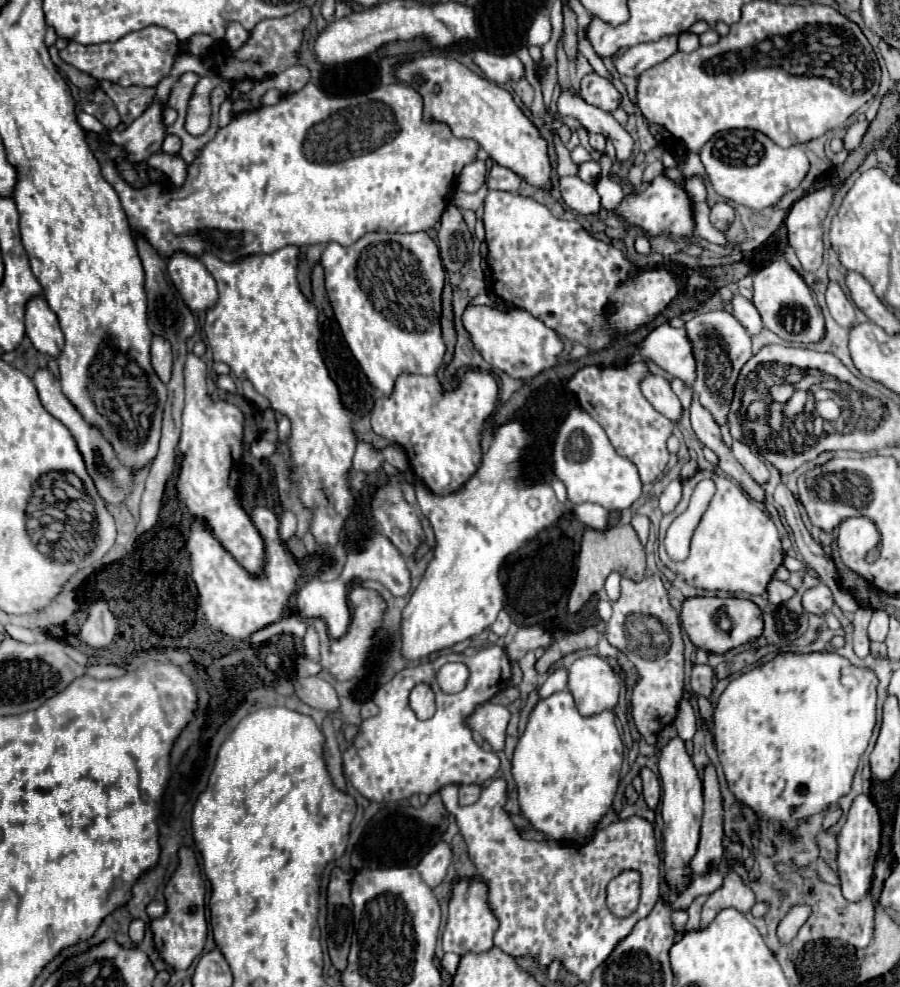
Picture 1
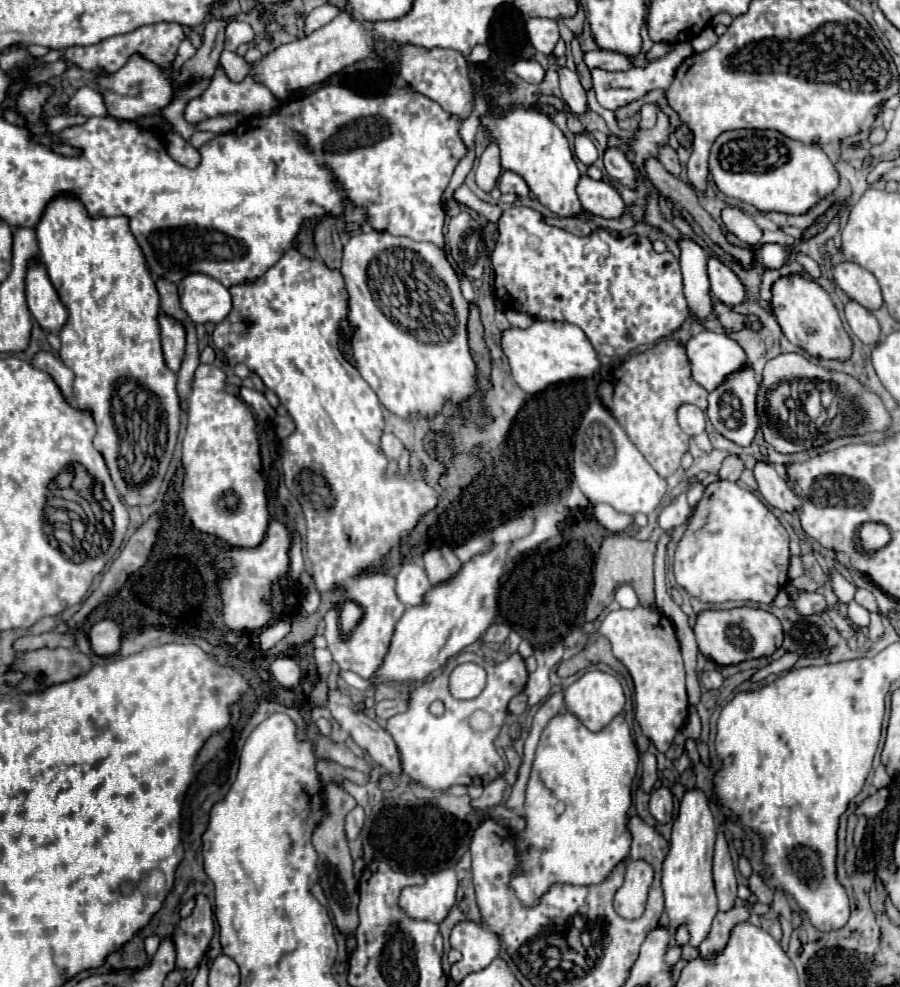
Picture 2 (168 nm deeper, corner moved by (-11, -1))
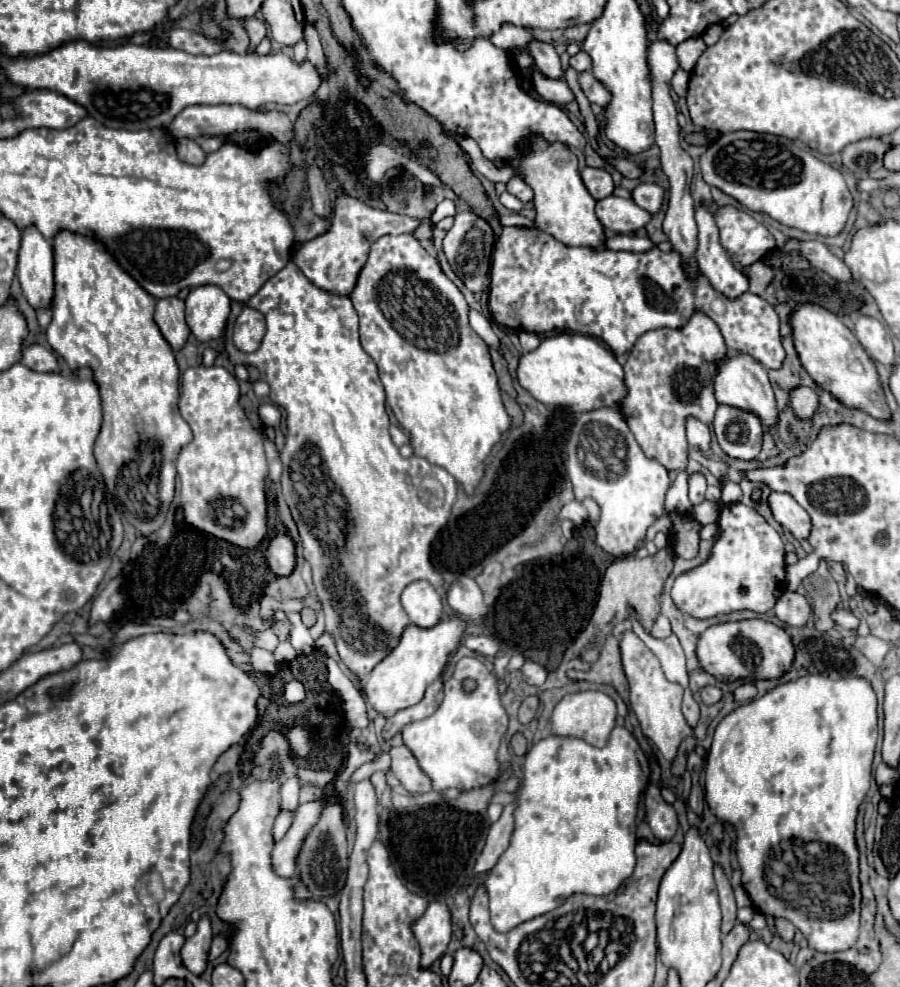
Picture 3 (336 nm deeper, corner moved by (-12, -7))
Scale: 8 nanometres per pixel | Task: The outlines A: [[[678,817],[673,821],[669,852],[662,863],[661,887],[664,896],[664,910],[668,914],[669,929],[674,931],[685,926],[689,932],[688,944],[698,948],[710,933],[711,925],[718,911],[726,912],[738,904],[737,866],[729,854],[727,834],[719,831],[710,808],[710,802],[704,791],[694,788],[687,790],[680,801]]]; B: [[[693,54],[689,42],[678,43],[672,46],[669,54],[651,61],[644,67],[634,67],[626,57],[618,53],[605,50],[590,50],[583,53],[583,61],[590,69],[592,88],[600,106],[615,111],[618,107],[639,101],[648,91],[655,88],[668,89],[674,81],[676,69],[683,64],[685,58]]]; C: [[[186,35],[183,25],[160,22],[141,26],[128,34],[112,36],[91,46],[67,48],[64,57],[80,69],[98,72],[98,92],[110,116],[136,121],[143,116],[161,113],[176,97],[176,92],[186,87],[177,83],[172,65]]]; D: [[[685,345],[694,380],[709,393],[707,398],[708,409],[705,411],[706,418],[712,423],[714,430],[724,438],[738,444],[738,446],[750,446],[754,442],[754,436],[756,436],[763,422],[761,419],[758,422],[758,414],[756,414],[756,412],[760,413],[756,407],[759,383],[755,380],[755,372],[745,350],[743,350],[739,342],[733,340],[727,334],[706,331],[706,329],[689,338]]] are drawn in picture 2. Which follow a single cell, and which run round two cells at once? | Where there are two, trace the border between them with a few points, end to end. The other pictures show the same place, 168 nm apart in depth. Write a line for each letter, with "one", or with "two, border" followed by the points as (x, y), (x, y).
A: two, border (719, 831), (714, 840), (712, 853), (712, 880), (719, 910)
B: two, border (633, 67), (624, 70), (609, 70), (600, 67), (590, 69)
C: two, border (171, 64), (159, 66), (141, 53), (135, 52), (117, 70), (98, 73)
D: two, border (750, 365), (732, 374), (709, 393)

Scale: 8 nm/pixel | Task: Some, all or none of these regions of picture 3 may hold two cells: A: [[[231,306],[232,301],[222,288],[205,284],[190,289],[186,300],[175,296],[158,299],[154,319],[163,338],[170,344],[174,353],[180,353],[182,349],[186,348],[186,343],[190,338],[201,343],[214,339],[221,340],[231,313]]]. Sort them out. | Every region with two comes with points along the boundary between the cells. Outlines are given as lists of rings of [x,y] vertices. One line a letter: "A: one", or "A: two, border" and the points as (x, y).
A: two, border (184, 300), (185, 321), (190, 330), (191, 337)

